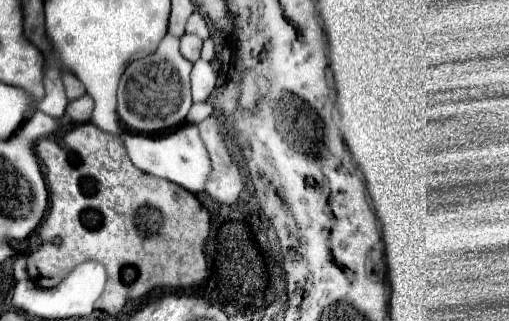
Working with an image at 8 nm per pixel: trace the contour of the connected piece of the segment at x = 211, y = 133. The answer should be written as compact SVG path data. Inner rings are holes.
M206 118L198 124L198 130L212 160L212 172L206 180L206 192L222 204L234 204L244 188L244 182L238 172L238 166L232 162L224 146L216 118Z

